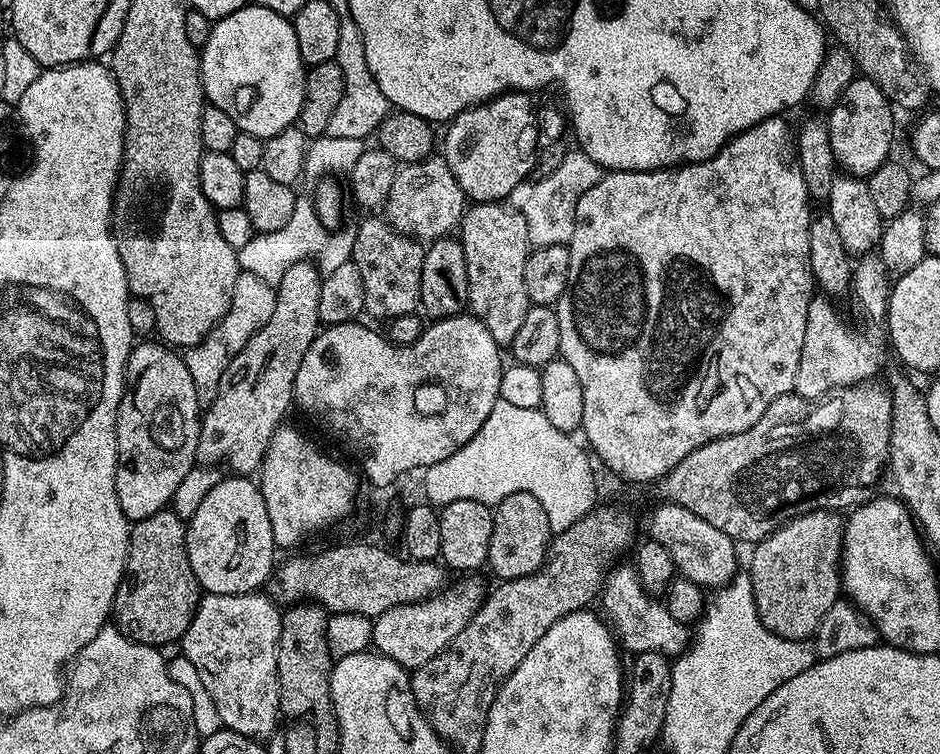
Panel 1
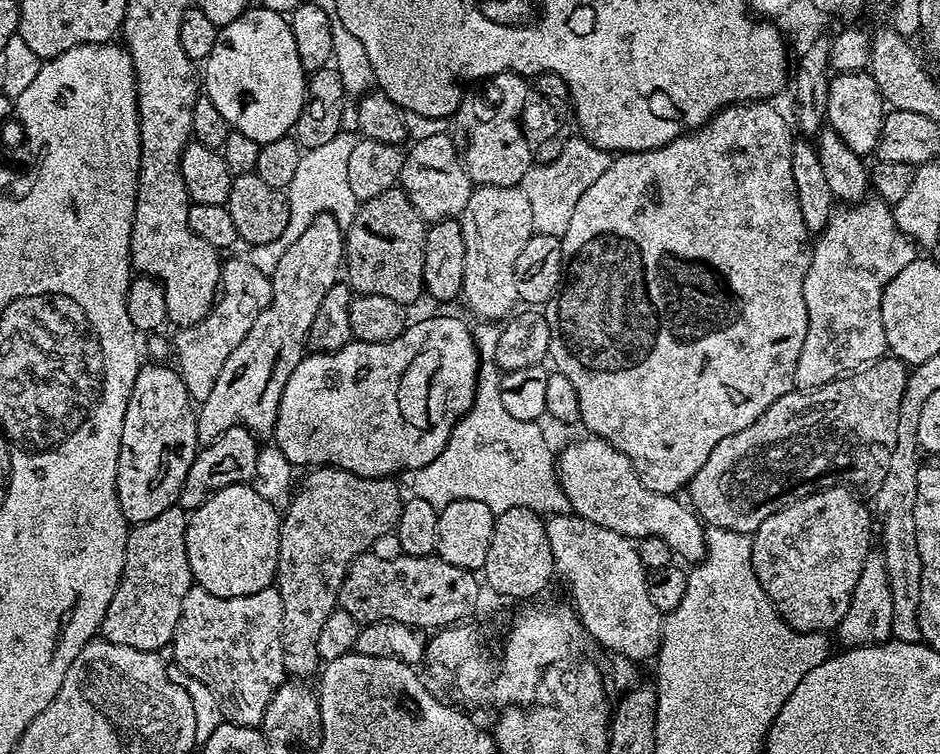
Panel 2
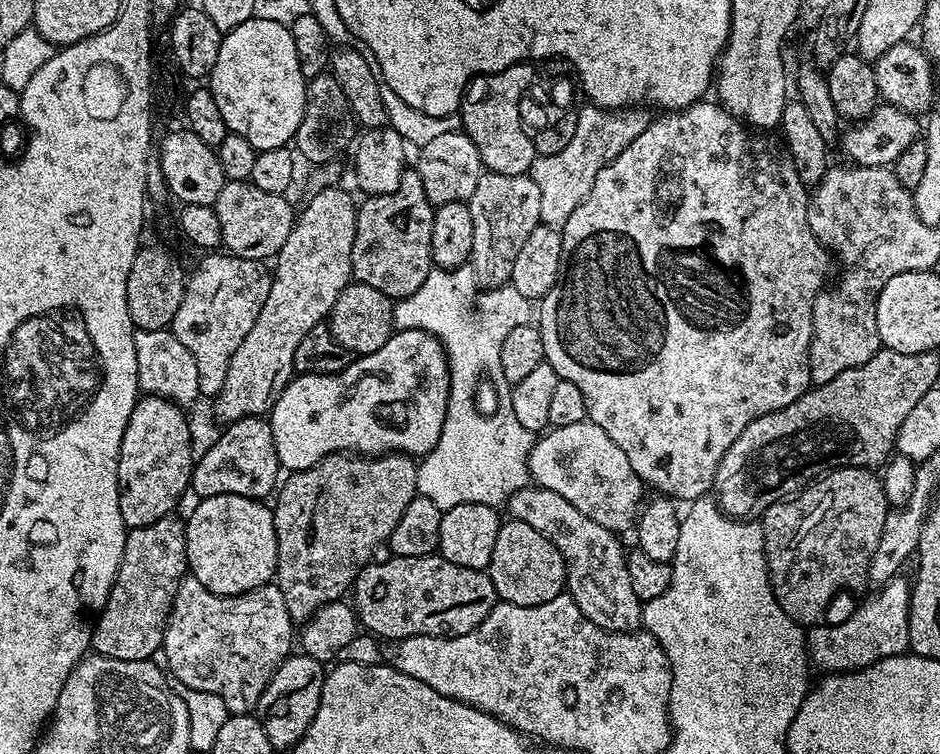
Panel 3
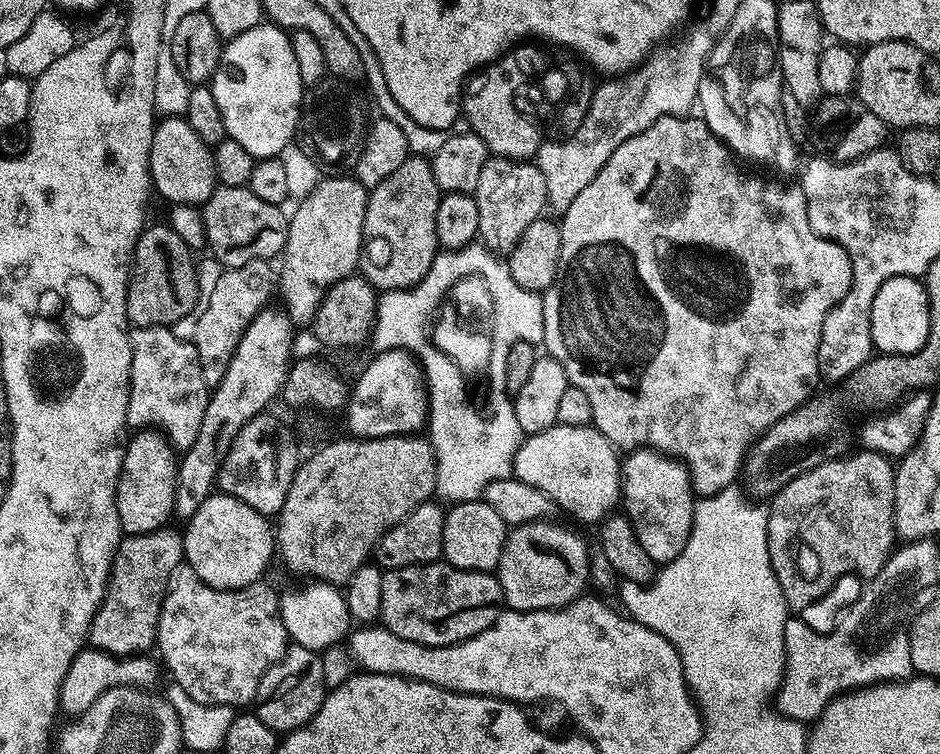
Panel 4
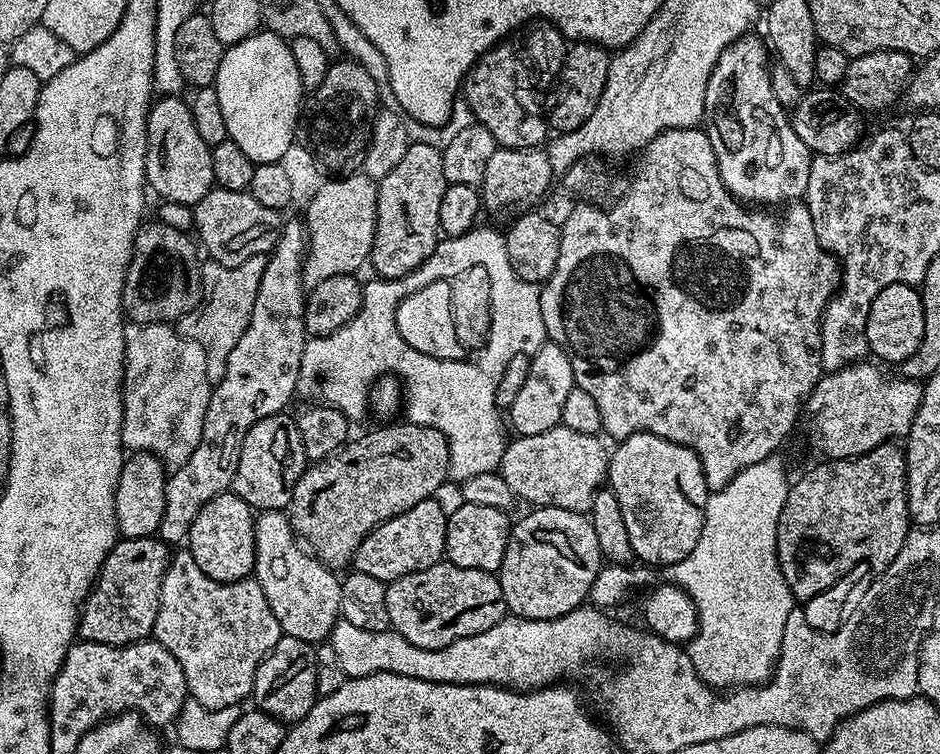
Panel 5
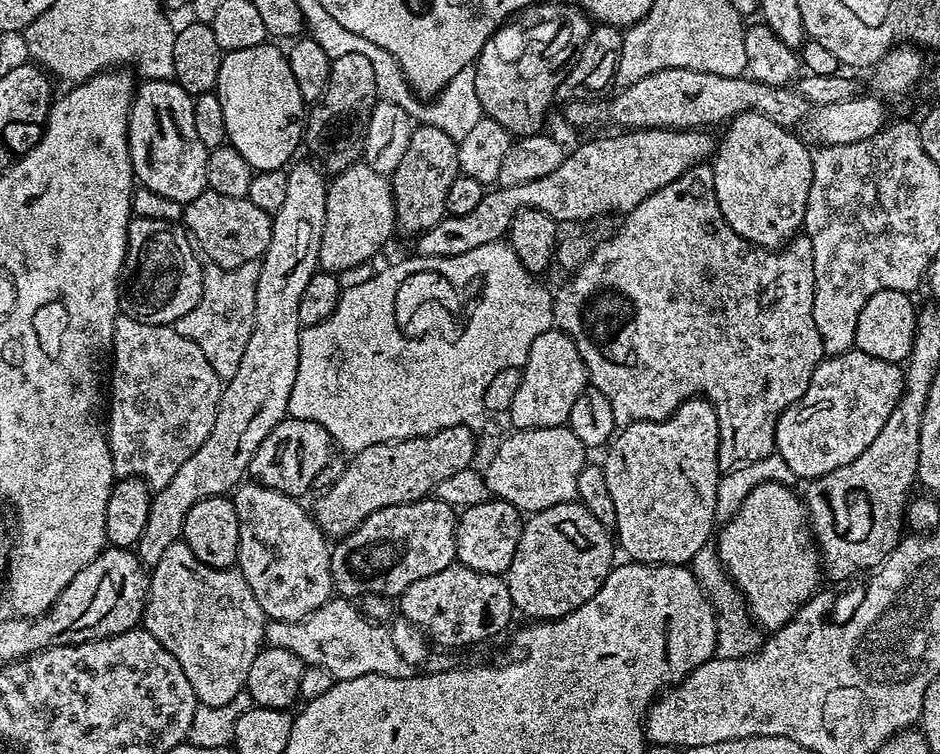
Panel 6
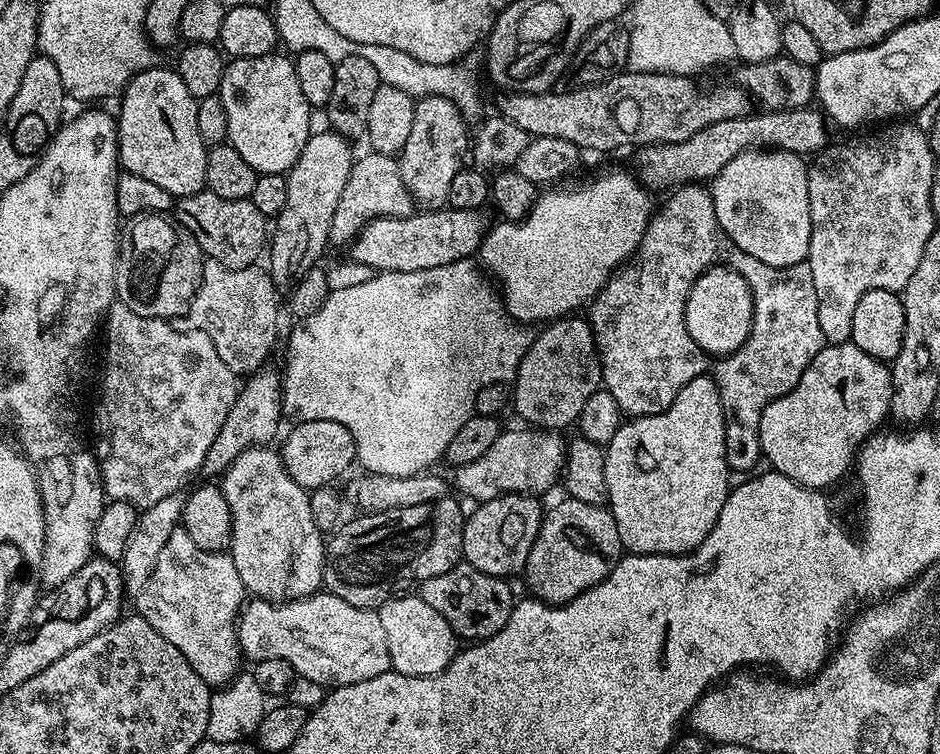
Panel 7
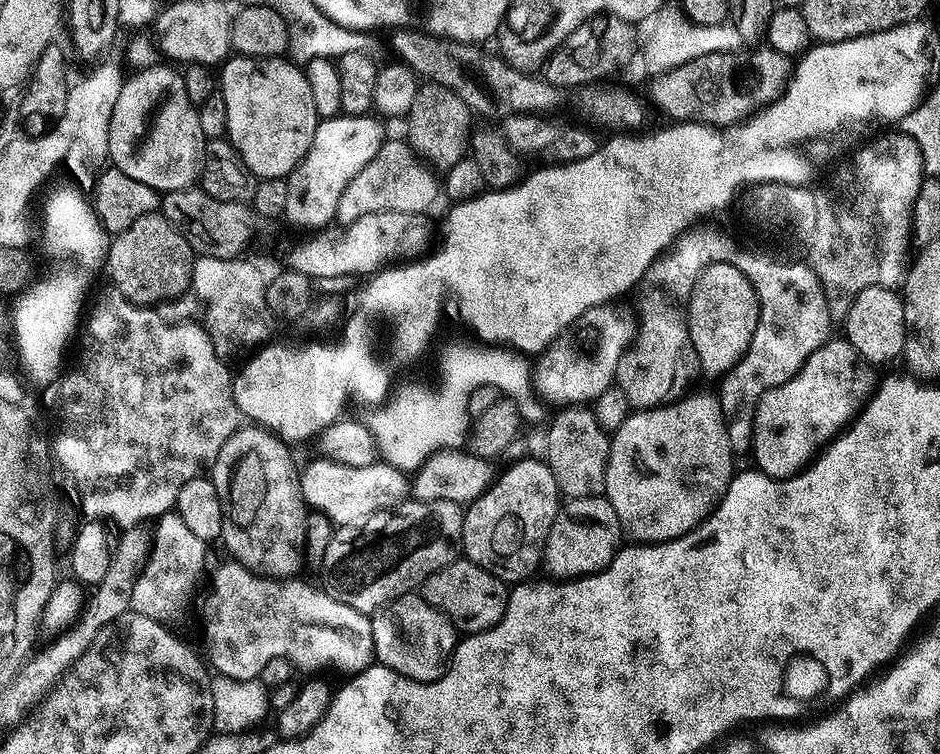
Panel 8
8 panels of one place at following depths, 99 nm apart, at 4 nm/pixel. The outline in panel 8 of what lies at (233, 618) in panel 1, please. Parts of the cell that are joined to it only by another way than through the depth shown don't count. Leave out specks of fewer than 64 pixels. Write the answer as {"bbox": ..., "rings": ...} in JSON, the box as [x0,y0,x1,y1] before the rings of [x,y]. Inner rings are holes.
{"bbox":[131,510,205,626],"rings":[[[175,510],[159,517],[152,528],[152,549],[148,561],[138,582],[134,582],[131,611],[146,614],[146,618],[154,618],[165,626],[171,625],[171,620],[182,619],[184,603],[196,584],[196,576],[204,572],[204,548],[205,541],[199,540],[186,527],[186,522],[182,522]]]}

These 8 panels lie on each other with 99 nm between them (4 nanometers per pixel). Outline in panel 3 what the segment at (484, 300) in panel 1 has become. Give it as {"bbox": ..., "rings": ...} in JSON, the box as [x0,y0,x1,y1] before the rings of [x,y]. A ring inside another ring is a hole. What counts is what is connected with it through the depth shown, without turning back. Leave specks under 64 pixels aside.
{"bbox":[466,171,542,288],"rings":[[[485,171],[478,178],[478,186],[474,186],[474,194],[466,202],[470,210],[470,218],[474,222],[474,246],[470,267],[476,275],[476,282],[481,288],[503,288],[512,279],[514,258],[518,258],[518,250],[526,243],[526,238],[538,227],[542,214],[542,194],[538,185],[532,181],[531,175],[498,174]]]}

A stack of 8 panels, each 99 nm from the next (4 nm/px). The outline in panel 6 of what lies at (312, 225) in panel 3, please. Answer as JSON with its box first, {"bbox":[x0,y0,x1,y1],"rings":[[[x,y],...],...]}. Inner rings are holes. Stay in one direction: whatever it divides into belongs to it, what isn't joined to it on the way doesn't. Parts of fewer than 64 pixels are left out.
{"bbox":[319,162,397,274],"rings":[[[363,162],[352,164],[344,172],[335,173],[328,186],[326,226],[322,226],[319,267],[333,274],[345,274],[351,268],[372,260],[384,243],[397,231],[396,207],[389,177],[370,170]]]}

